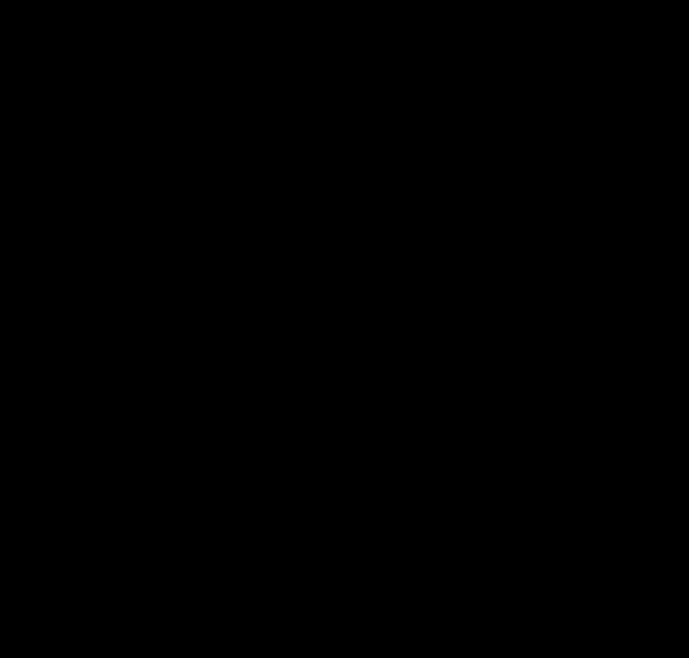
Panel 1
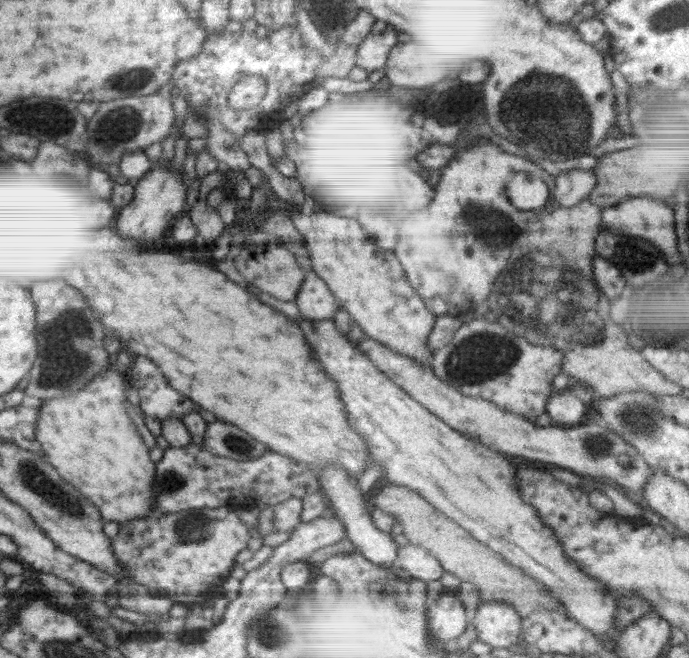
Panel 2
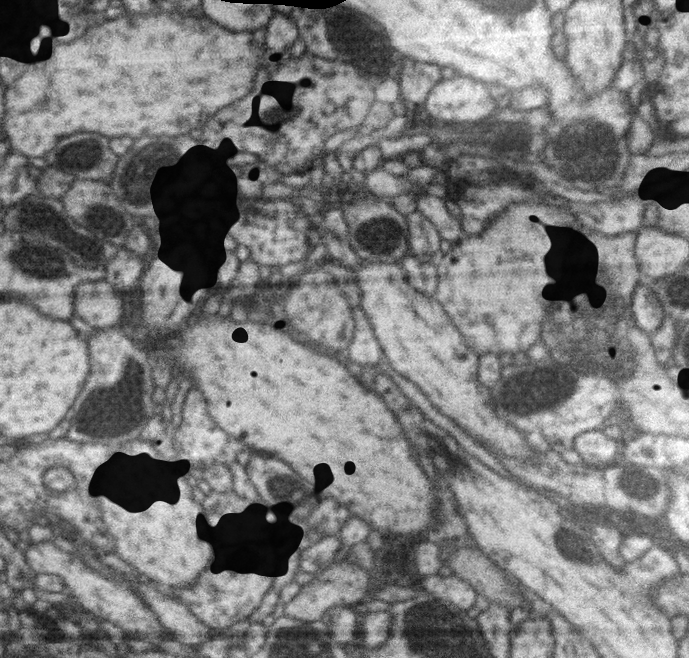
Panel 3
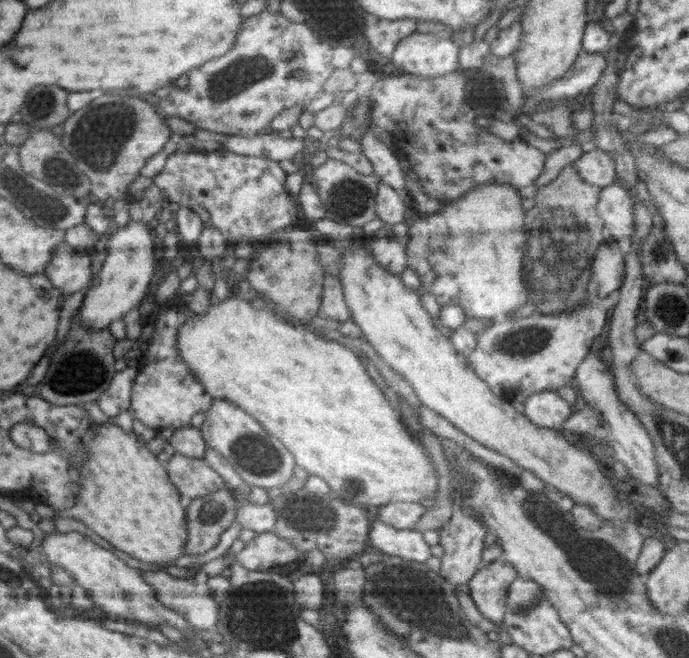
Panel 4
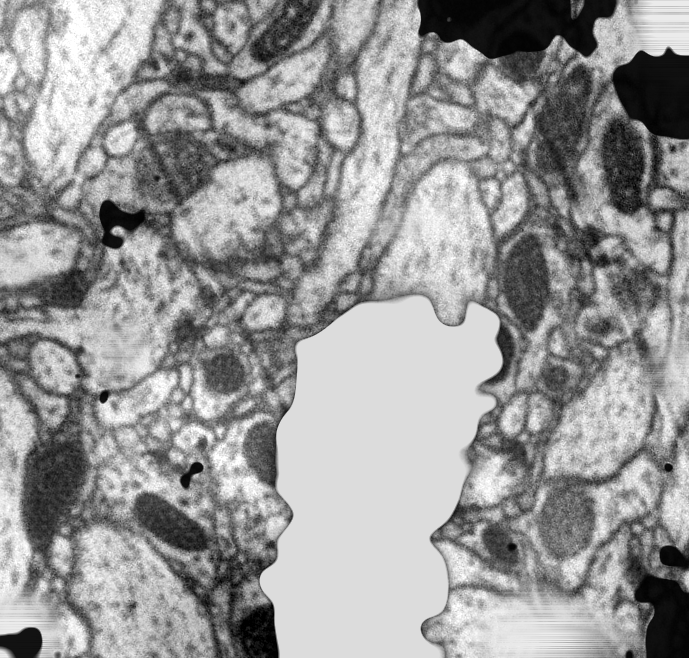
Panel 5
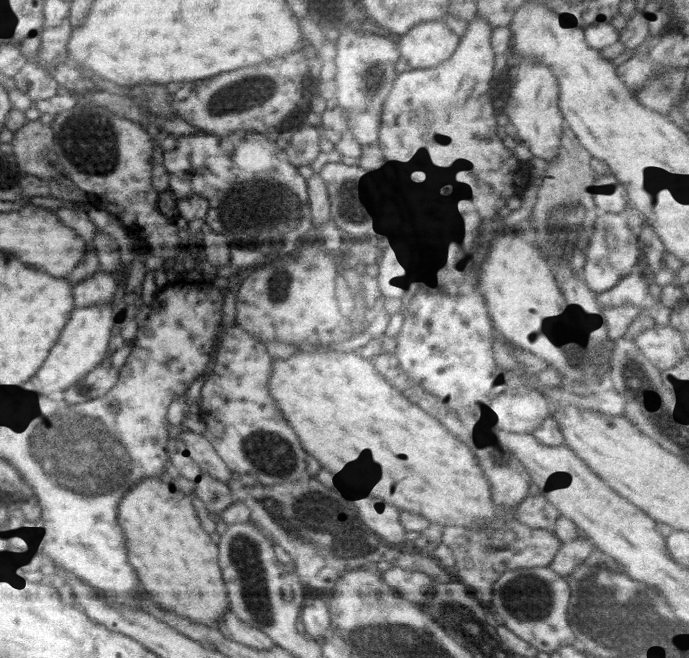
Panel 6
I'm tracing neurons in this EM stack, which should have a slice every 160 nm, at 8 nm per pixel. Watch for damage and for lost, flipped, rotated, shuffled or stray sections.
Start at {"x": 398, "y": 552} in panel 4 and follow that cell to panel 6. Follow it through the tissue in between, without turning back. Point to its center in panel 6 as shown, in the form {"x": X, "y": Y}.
{"x": 384, "y": 519}

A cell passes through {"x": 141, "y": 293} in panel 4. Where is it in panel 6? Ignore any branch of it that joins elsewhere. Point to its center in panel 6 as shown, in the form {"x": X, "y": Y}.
{"x": 86, "y": 343}

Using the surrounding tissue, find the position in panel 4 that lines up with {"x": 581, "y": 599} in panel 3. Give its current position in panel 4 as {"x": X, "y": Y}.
{"x": 541, "y": 560}

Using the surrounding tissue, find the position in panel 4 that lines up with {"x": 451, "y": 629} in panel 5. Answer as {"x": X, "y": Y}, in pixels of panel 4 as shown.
{"x": 27, "y": 305}

